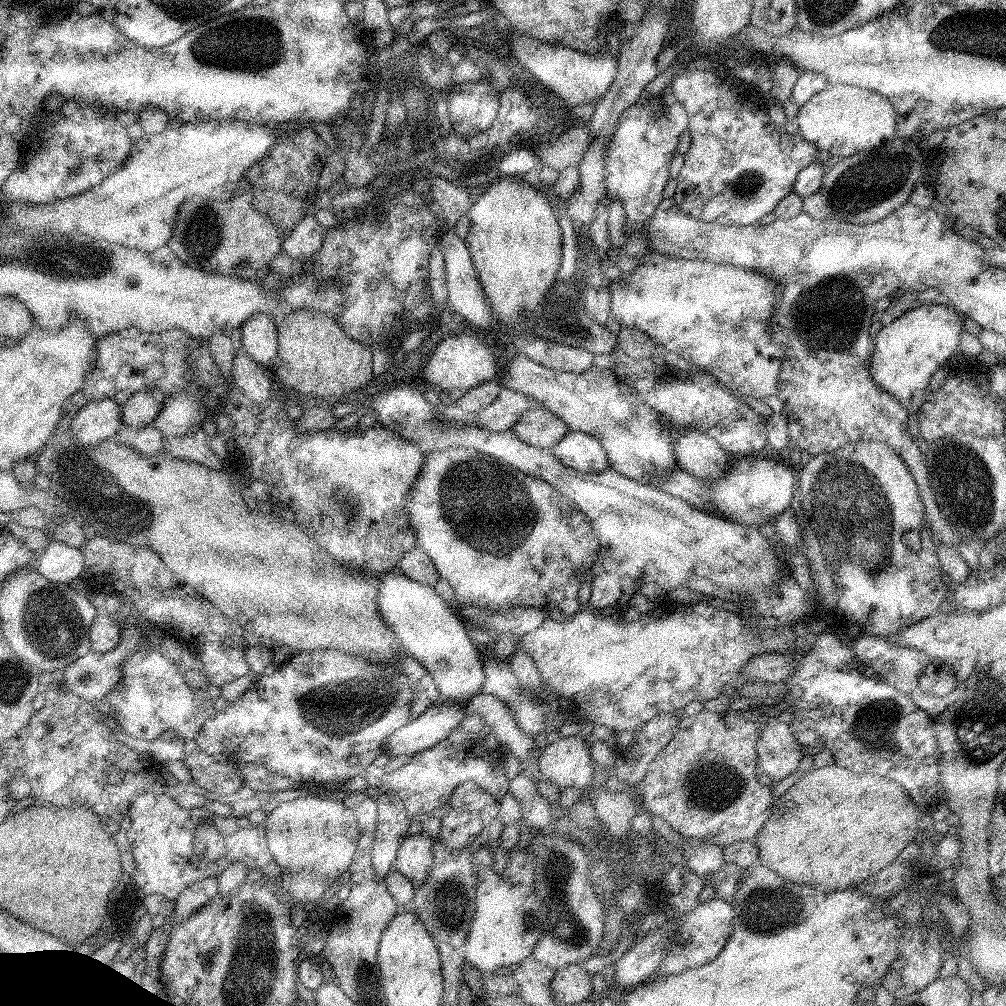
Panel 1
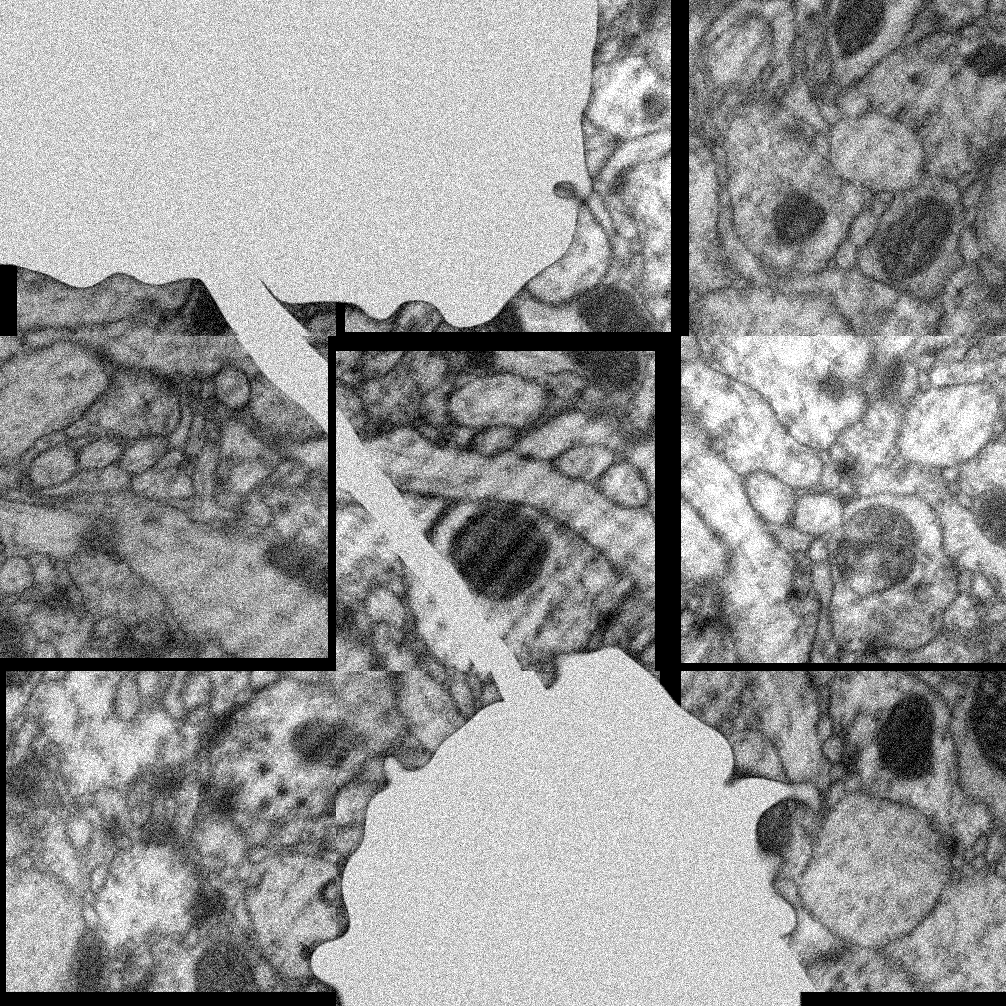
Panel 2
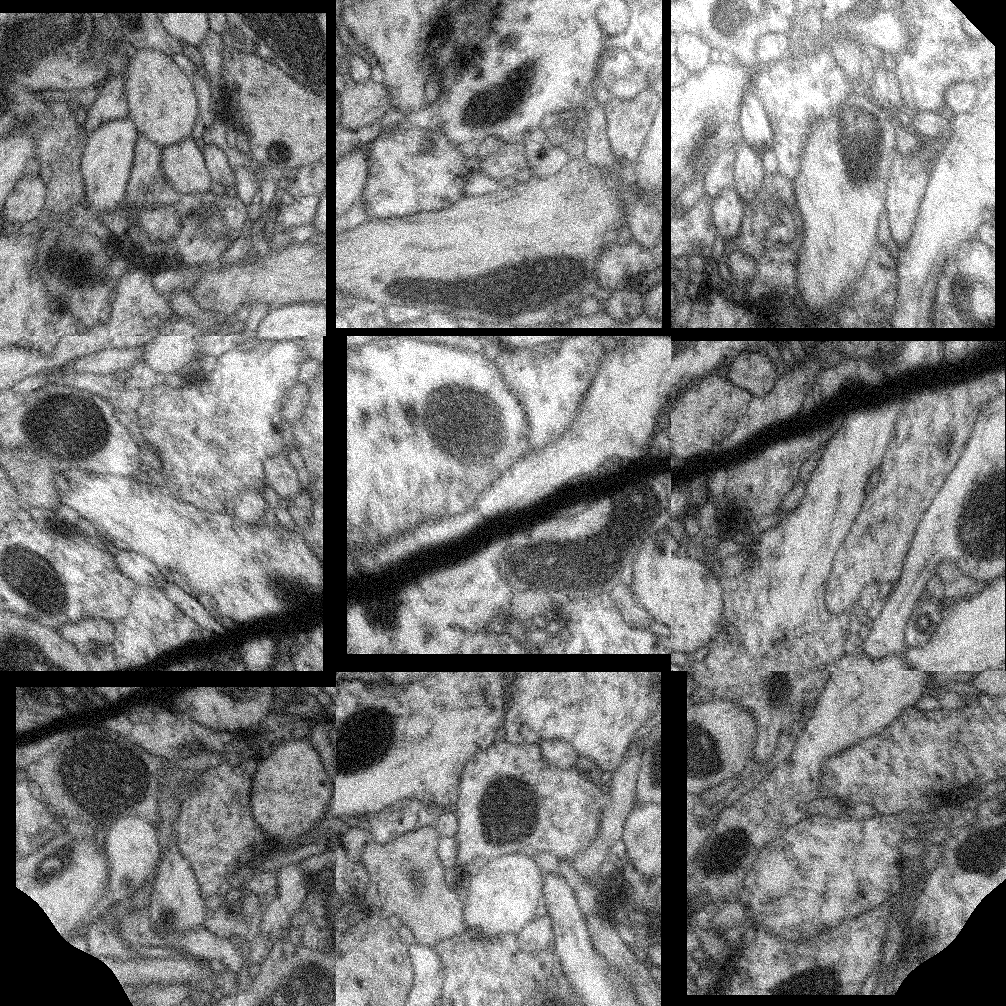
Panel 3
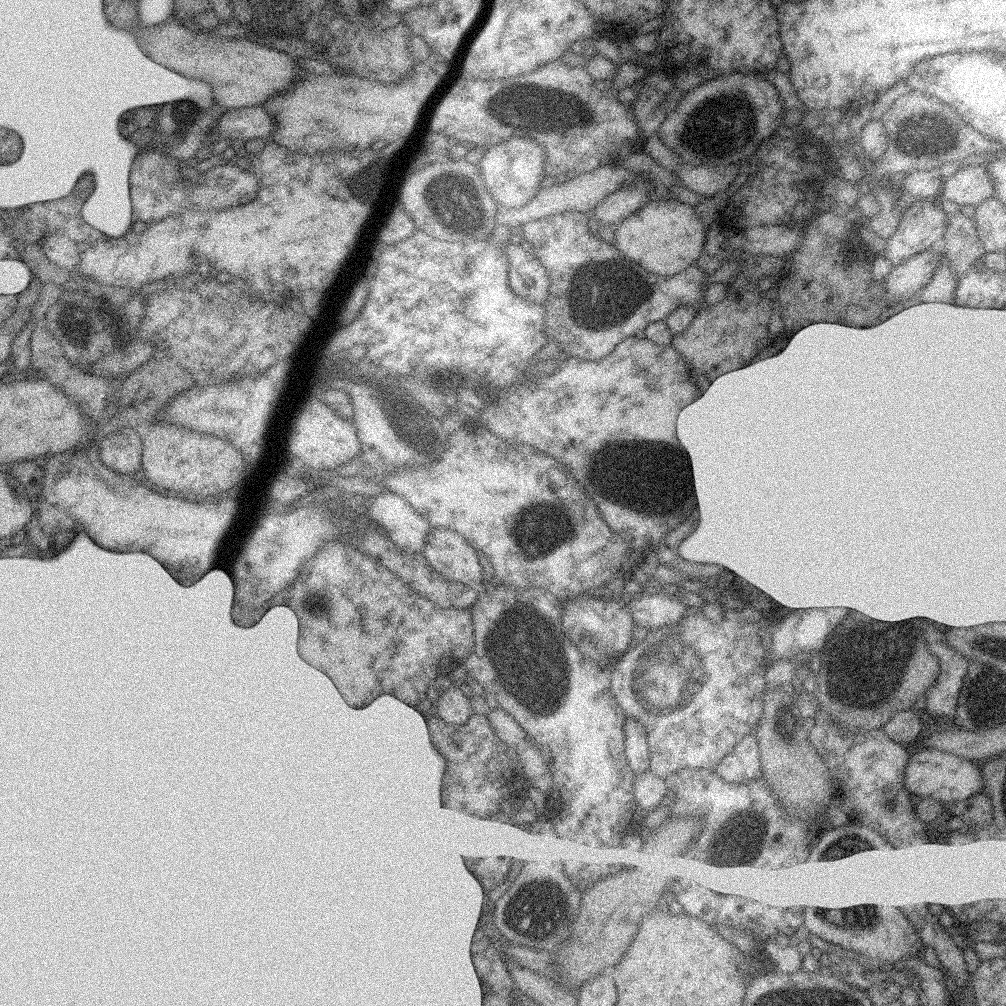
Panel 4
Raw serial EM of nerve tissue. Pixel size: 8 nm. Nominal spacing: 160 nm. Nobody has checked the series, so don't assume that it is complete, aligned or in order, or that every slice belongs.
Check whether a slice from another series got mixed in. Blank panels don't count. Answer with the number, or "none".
none

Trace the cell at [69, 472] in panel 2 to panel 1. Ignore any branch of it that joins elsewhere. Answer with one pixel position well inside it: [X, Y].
[100, 421]

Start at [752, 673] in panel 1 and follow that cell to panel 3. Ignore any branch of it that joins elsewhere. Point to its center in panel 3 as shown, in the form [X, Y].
[136, 566]

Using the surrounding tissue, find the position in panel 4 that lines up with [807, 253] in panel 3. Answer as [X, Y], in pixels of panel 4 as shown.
[0, 460]

